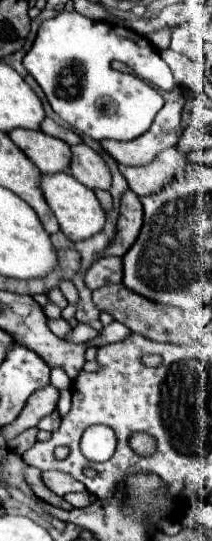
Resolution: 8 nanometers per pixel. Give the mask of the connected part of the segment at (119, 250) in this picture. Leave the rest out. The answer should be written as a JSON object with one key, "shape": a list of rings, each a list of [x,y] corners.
{"shape":[[[130,190],[124,192],[120,200],[116,240],[102,252],[102,256],[124,256],[128,248],[136,242],[142,222],[144,222],[144,208],[140,204],[140,198]]]}

